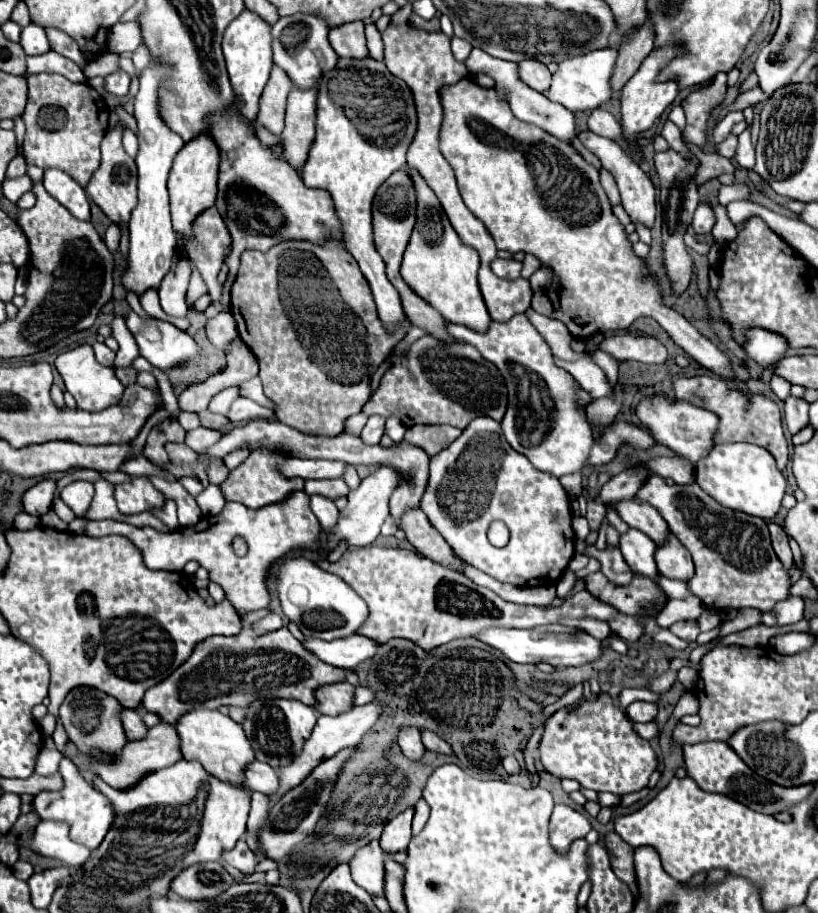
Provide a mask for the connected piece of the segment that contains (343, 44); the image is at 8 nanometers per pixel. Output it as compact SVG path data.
M353 22L341 28L333 28L329 32L329 44L339 57L363 59L367 56L363 30L365 30L363 22Z

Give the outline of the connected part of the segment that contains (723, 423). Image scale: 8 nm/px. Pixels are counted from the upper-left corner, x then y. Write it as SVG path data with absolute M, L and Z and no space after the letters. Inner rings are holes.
M695 376L695 378L677 378L673 382L675 390L675 400L687 400L693 402L713 414L719 416L719 426L713 436L715 444L727 444L727 442L751 442L757 444L765 450L771 452L771 456L777 462L777 468L783 472L789 460L789 450L787 450L787 440L783 434L783 422L781 422L781 412L775 402L771 402L765 396L751 396L751 404L745 400L745 396L729 388L727 382L721 382L717 376Z

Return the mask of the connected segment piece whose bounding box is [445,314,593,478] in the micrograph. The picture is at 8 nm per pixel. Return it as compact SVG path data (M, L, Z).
M515 314L509 322L491 322L487 332L477 334L467 326L457 326L445 322L445 328L453 338L473 344L483 358L489 358L503 378L507 380L509 406L501 422L503 436L513 450L527 456L527 460L541 472L553 476L563 476L571 472L581 472L589 450L593 446L591 426L585 422L585 412L575 402L575 392L579 388L577 380L553 364L553 354L541 334L533 328L525 314Z

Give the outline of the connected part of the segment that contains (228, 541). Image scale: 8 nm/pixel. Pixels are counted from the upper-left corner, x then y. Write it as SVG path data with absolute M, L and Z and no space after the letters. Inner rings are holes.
M295 492L285 502L271 504L261 510L251 510L237 502L227 502L221 514L205 516L195 526L179 528L169 534L157 532L155 528L135 528L117 520L87 522L83 534L89 538L101 538L111 534L127 538L141 550L143 562L151 570L181 572L187 562L199 562L199 566L203 566L209 572L209 580L223 588L225 600L229 600L235 606L237 614L243 616L269 606L269 594L265 592L265 578L269 566L275 560L283 558L293 546L315 546L319 526L319 520L309 508L309 496L305 492ZM235 538L243 538L247 542L247 556L235 556Z

